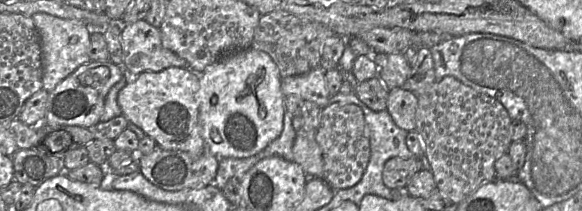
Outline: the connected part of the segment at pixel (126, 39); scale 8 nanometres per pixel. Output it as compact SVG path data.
M144 19L122 26L121 43L124 65L133 74L160 72L169 67L188 68L183 58L162 46L159 28L148 24Z

